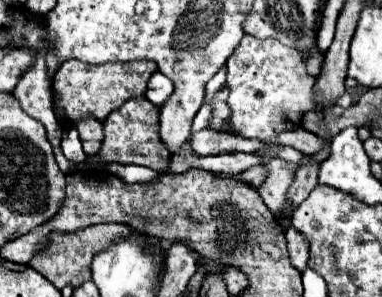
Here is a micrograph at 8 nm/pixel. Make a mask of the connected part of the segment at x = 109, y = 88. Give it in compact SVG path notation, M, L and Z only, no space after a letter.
M77 59L63 61L53 79L55 105L63 109L67 125L75 127L85 117L95 117L97 121L105 121L107 115L119 109L125 101L143 97L147 91L149 77L157 71L153 61L133 61L133 63L101 63L91 65Z

